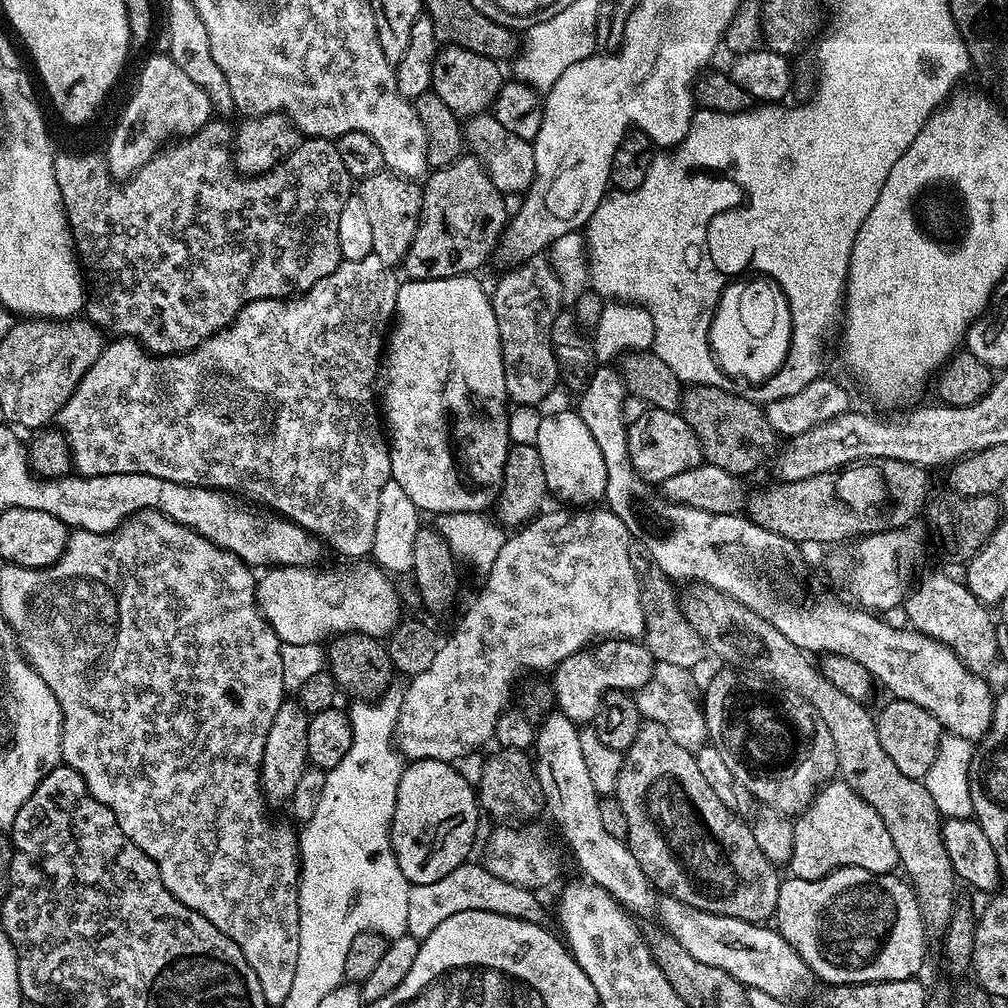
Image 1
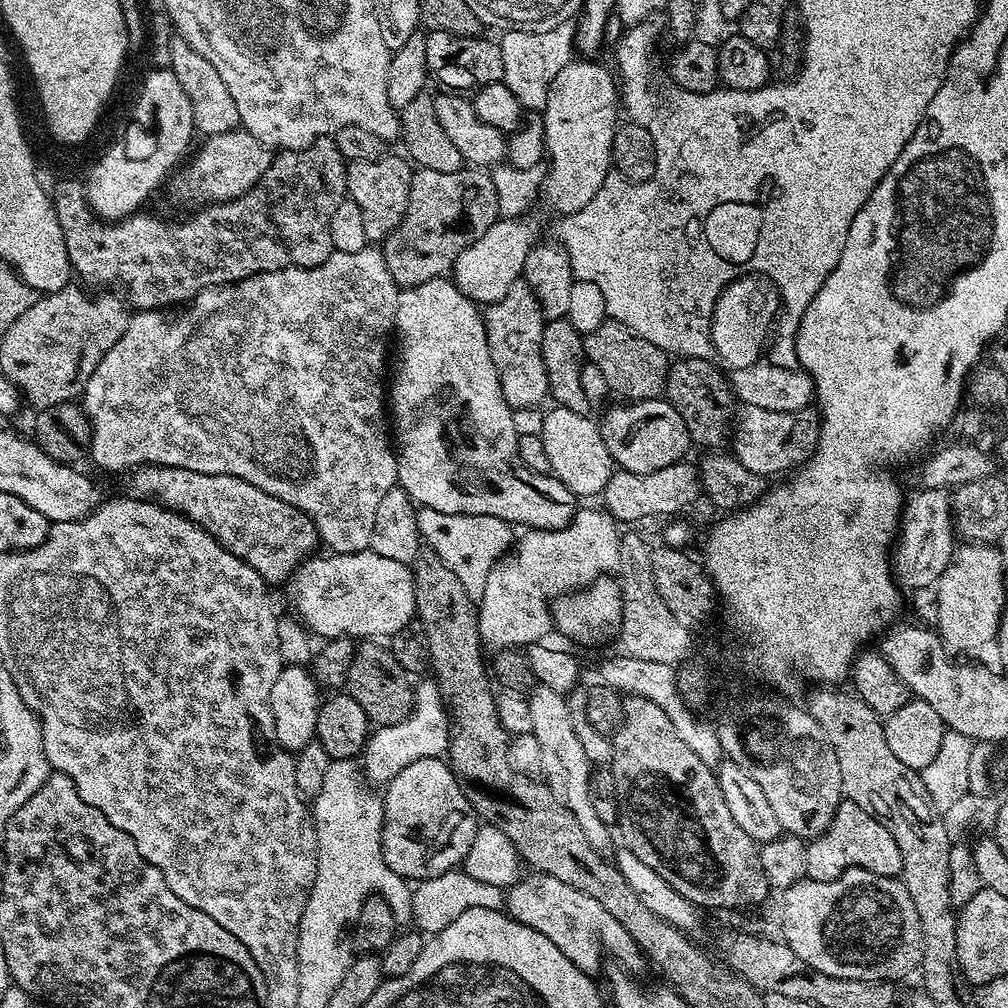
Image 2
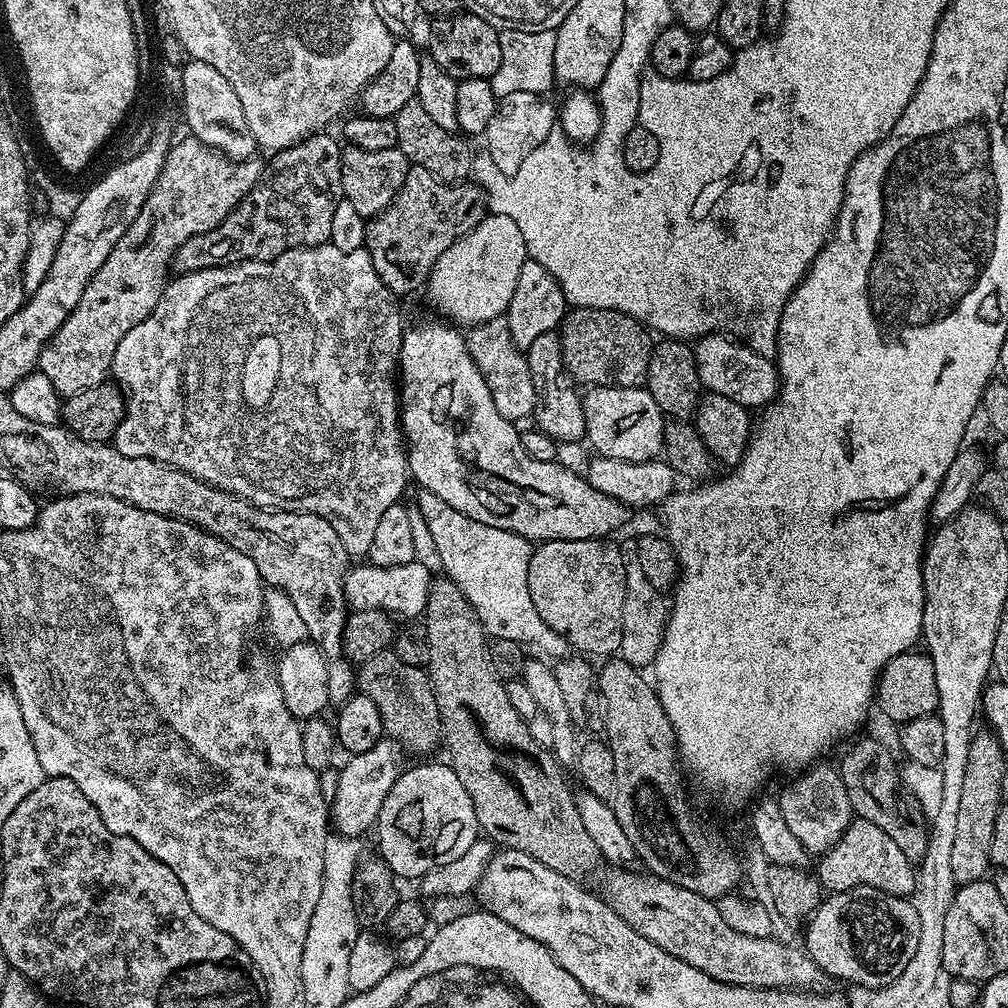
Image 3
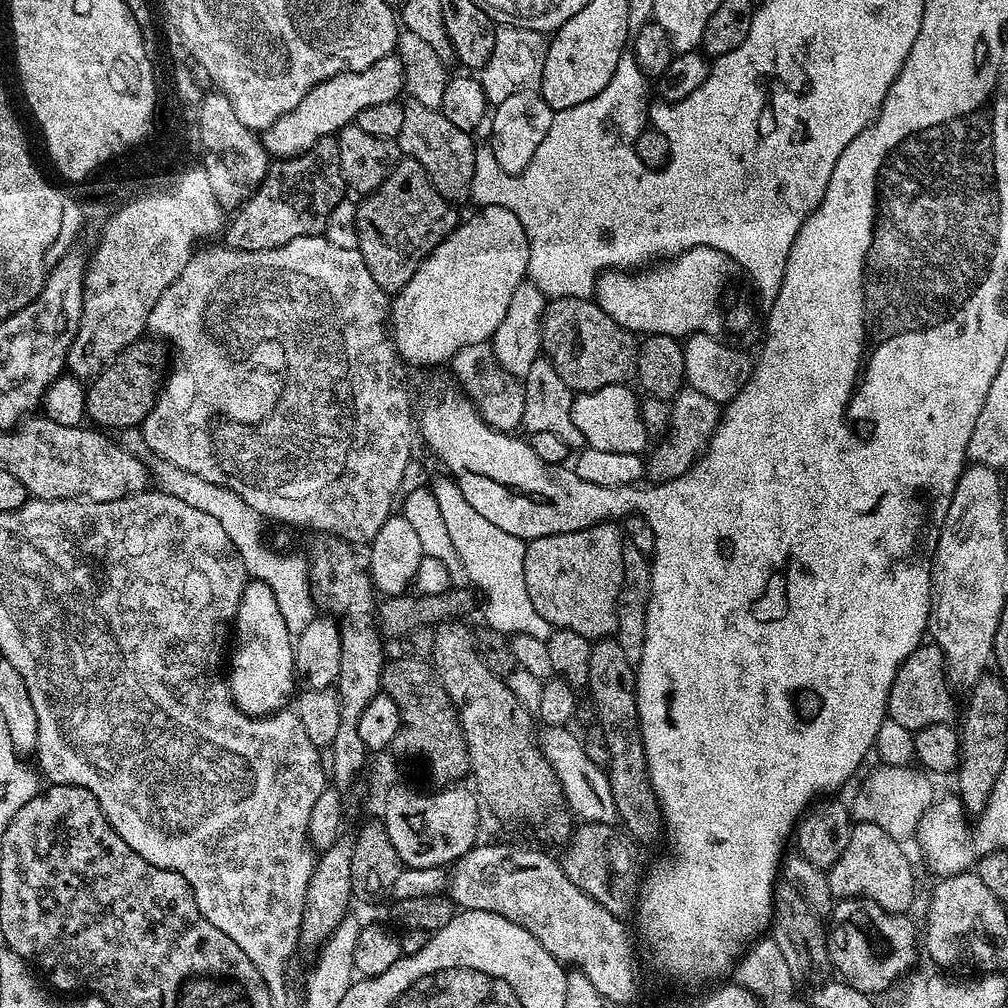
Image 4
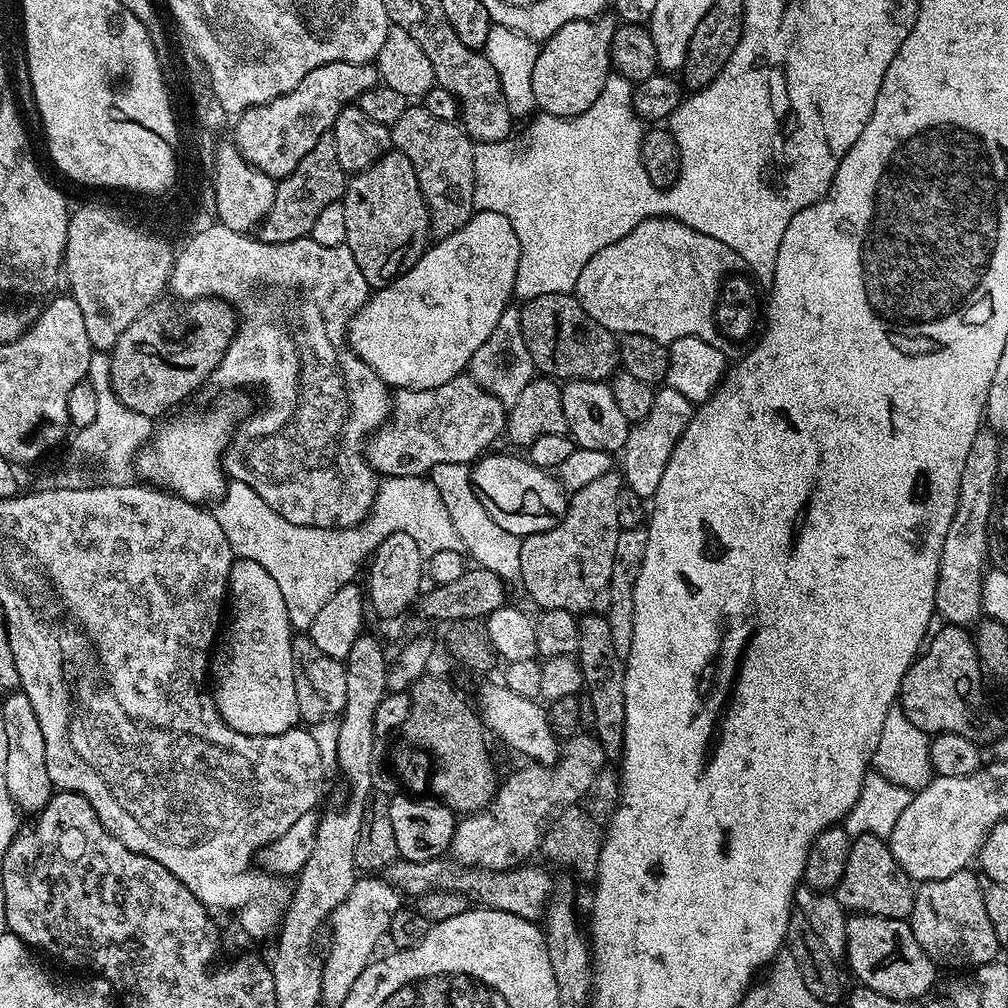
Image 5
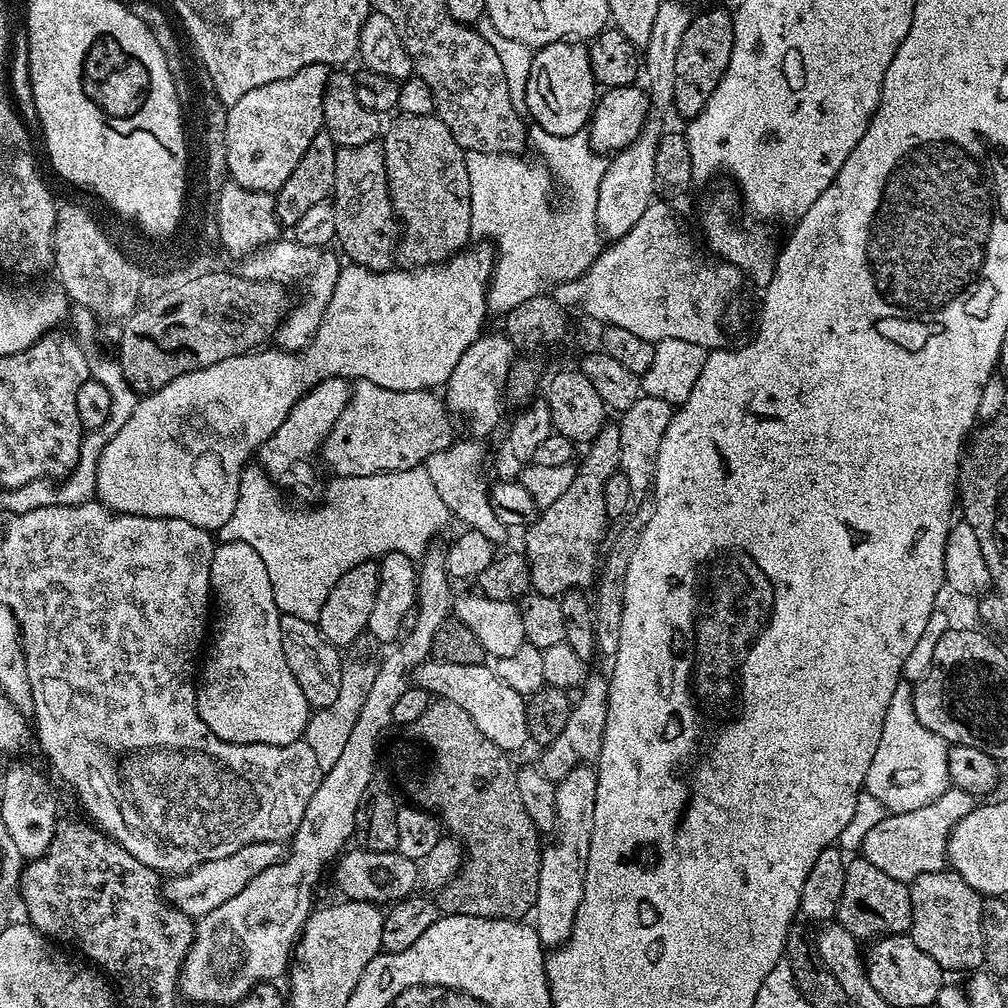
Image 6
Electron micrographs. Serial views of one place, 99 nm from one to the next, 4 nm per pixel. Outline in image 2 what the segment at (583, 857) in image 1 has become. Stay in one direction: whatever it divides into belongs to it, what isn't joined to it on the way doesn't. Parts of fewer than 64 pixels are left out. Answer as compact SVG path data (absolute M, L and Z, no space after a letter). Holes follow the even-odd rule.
M537 683L527 693L527 697L532 723L531 732L538 740L541 751L539 771L542 773L543 783L547 784L558 803L578 822L586 842L590 842L592 848L604 850L608 844L610 828L600 821L589 801L590 780L594 768L589 764L582 745L578 743L578 738L574 734L574 722L570 719L570 706L565 695L544 684Z

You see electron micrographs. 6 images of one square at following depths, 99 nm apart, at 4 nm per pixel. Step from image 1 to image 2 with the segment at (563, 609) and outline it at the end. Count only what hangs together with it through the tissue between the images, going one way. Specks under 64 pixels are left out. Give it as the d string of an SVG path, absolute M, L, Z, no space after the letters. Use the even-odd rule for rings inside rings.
M581 507L565 528L555 528L549 532L525 531L525 536L521 540L519 537L511 555L493 568L486 580L482 598L478 601L480 642L489 653L495 654L505 648L524 650L531 644L541 643L545 639L543 636L548 631L551 633L554 628L550 598L557 594L572 594L583 590L600 577L607 577L619 569L622 535L616 529L619 528L617 521L612 519L609 512L596 508ZM424 678L421 684L417 683L412 697L412 713L405 720L397 724L385 724L377 727L369 735L364 745L362 761L364 760L363 779L369 785L380 784L386 786L395 778L400 770L405 770L412 762L419 759L434 759L443 757L448 750L450 739L450 712L440 695L440 688L435 679Z

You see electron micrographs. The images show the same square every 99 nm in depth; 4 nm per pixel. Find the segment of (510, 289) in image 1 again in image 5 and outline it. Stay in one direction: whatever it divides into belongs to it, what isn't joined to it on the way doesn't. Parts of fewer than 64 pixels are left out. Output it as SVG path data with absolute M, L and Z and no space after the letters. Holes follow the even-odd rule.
M461 374L450 378L437 388L414 390L401 388L392 396L392 411L384 424L366 441L366 459L373 472L381 477L423 476L434 466L454 462L471 465L489 451L488 448L506 432L506 406L494 394L490 394L471 375Z

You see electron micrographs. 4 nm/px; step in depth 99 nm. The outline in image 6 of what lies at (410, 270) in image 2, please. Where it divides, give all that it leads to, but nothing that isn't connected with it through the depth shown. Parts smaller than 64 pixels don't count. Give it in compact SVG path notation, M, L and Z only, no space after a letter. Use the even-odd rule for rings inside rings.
M373 142L366 146L353 148L337 148L334 158L334 186L330 203L334 210L335 243L340 244L339 251L353 264L362 266L370 272L386 272L393 267L392 259L398 256L398 241L402 235L400 222L392 209L392 199L388 189L388 175L384 165L384 149Z

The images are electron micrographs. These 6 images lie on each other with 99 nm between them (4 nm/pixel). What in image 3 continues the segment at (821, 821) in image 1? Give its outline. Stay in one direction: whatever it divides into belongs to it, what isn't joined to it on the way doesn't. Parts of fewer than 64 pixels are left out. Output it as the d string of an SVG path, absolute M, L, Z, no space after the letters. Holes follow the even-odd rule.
M853 819L846 834L842 834L842 838L838 838L833 848L823 853L819 860L820 865L814 872L821 889L828 894L845 892L858 886L870 886L886 894L908 898L916 890L917 869L913 861L902 854L898 842L894 842L894 838L886 834L886 830L874 826L874 822L869 820Z

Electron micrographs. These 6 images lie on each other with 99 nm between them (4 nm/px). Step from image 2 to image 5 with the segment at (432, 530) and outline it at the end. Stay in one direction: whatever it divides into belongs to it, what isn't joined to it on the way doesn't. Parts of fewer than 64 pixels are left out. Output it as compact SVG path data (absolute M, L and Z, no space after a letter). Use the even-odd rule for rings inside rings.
M446 462L434 466L430 473L430 479L442 494L442 503L446 505L446 511L450 513L450 522L454 522L454 530L458 530L458 538L463 551L469 557L473 556L479 567L490 570L495 576L499 576L505 582L515 581L519 577L519 548L521 537L510 534L510 530L502 530L490 514L486 514L486 506L478 502L478 494L472 485L472 474L469 465Z

